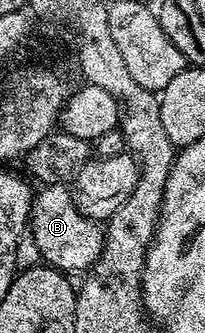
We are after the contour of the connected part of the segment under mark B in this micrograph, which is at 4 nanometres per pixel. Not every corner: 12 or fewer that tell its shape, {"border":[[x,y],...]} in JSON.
{"border":[[64,184],[36,190],[31,234],[44,264],[92,269],[105,246]]}

